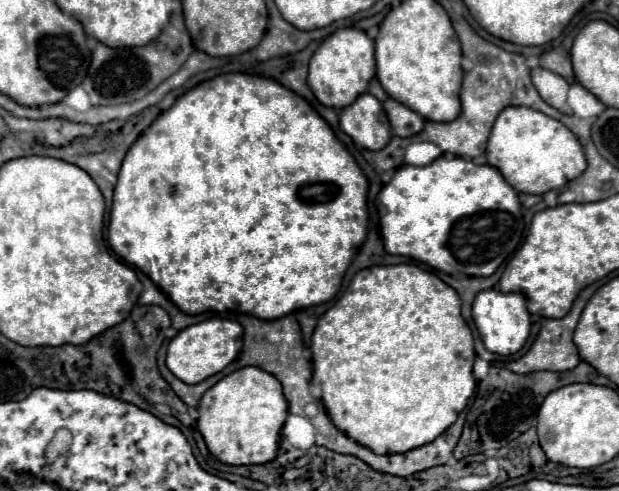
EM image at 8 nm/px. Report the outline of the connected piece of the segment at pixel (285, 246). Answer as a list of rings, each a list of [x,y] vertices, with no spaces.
[[[220,74],[180,96],[174,106],[162,112],[130,146],[114,188],[108,242],[120,258],[148,274],[152,282],[158,284],[162,292],[168,294],[168,298],[186,314],[202,314],[208,310],[240,310],[260,320],[276,320],[290,312],[324,304],[336,296],[352,256],[360,250],[368,234],[367,194],[368,180],[360,166],[334,136],[328,122],[302,96],[270,78],[250,74]]]

